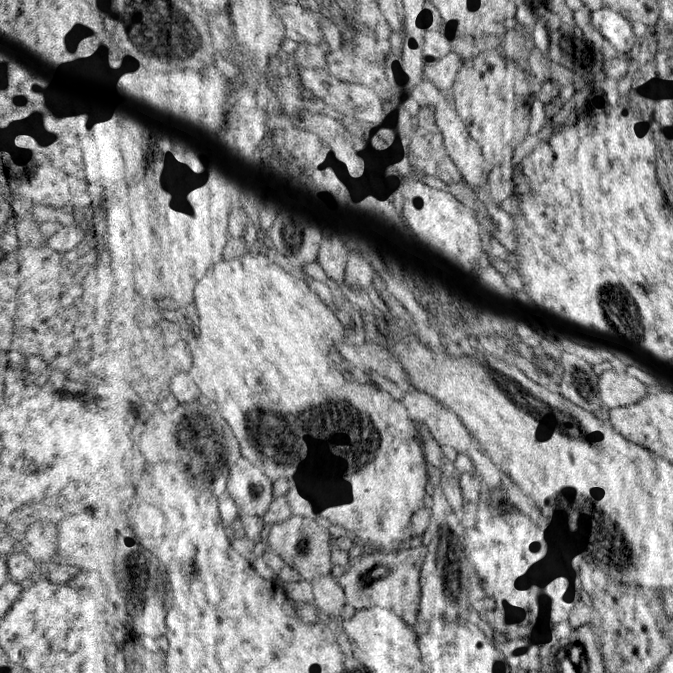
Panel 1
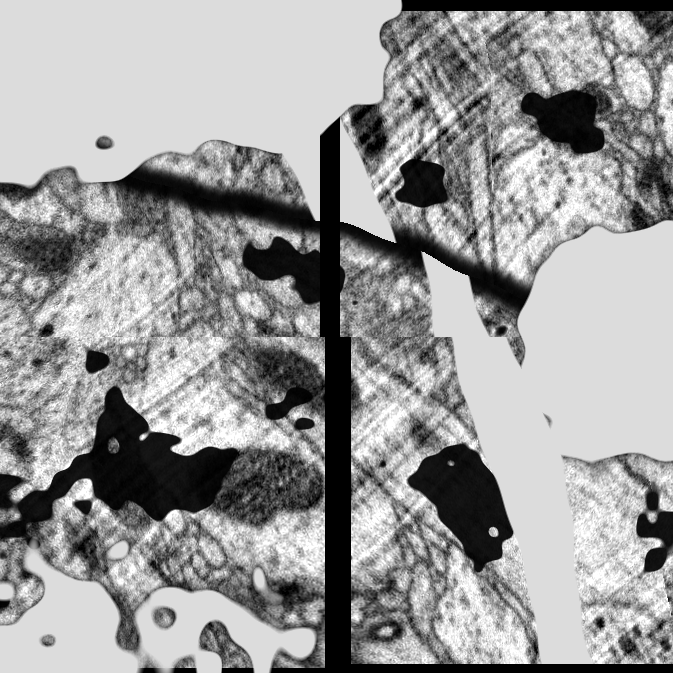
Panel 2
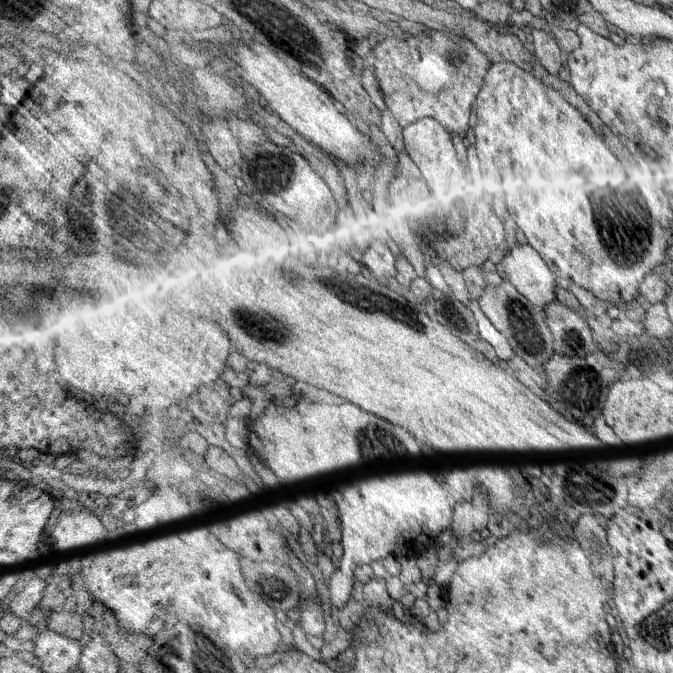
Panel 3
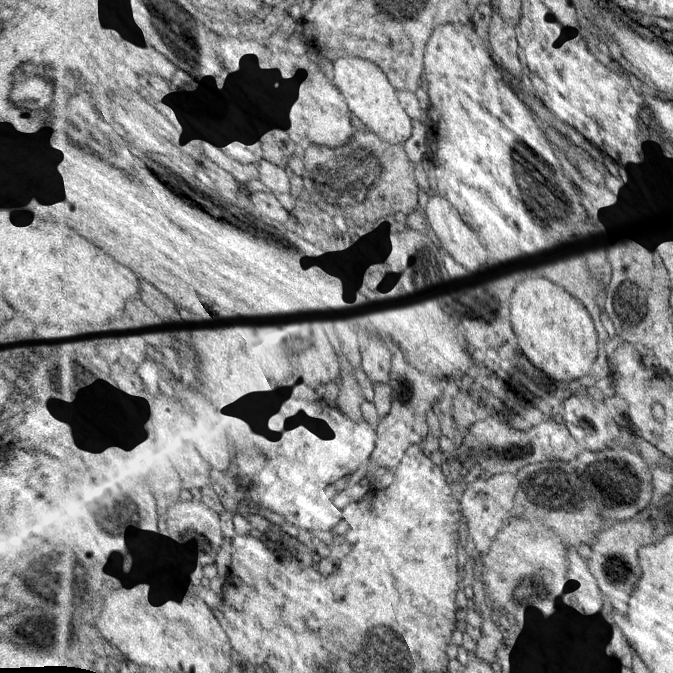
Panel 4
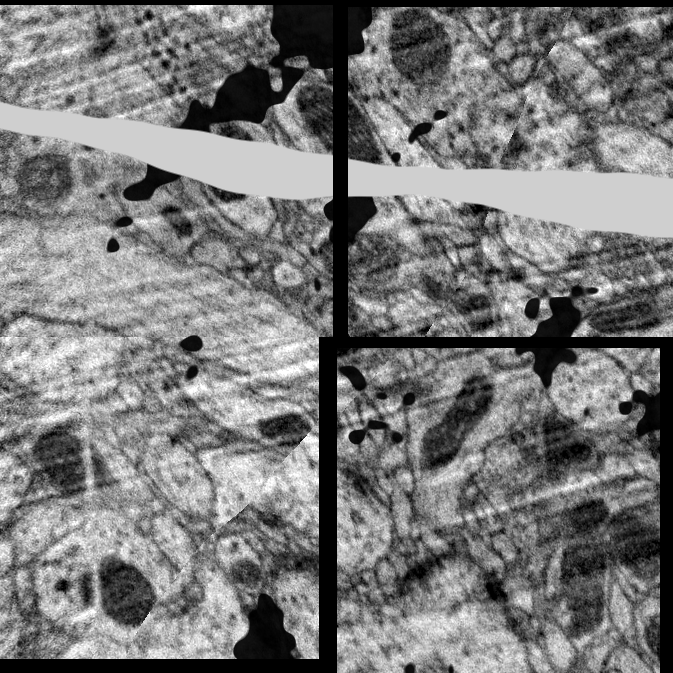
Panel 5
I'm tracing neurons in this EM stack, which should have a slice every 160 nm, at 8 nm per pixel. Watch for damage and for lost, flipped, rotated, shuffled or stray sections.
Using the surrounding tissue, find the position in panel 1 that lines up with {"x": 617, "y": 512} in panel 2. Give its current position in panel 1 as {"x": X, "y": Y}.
{"x": 612, "y": 461}

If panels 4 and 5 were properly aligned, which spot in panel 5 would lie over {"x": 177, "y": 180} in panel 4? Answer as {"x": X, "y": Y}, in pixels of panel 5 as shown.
{"x": 209, "y": 277}

